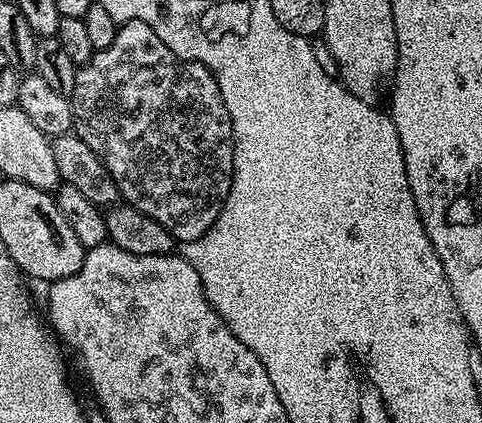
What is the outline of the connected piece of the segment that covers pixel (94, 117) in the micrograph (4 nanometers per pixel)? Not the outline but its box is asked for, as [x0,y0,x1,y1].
[68,19,234,244]

